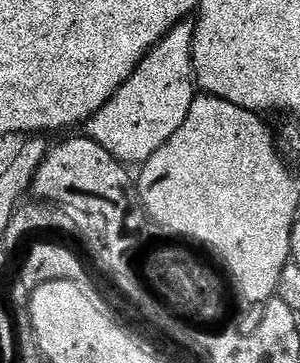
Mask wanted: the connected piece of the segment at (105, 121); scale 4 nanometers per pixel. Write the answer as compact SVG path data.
M183 22L139 62L138 69L123 82L117 94L85 121L84 134L123 164L141 166L180 130L195 95L194 24Z

